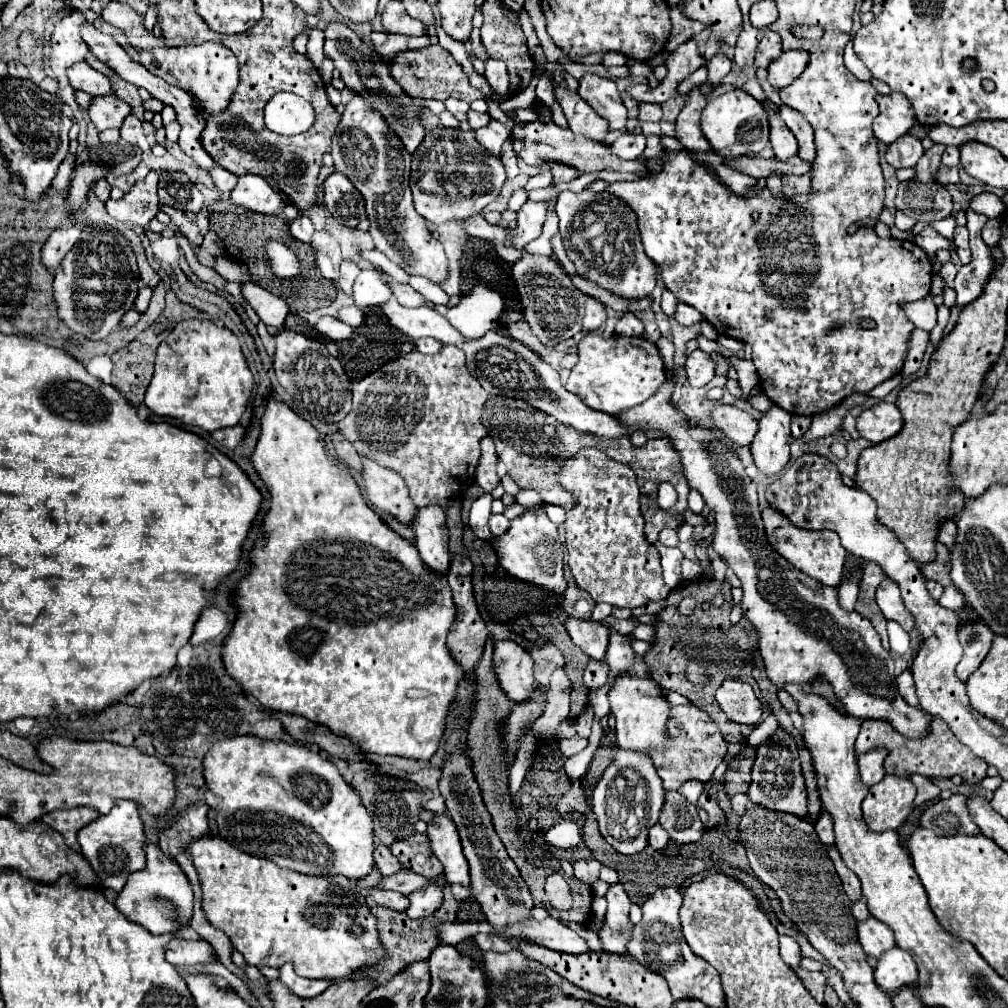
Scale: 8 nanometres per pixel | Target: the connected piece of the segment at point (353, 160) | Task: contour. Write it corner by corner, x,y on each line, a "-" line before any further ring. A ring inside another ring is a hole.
354,94
354,98
346,104
330,148
336,172
344,174
366,200
370,236
376,250
386,254
408,274
424,276
434,284
444,284
448,278
446,252
426,228
426,220
418,216
412,206
412,192
408,184
410,154
396,138
396,134
388,130
388,124
380,120
380,114
370,110
360,94

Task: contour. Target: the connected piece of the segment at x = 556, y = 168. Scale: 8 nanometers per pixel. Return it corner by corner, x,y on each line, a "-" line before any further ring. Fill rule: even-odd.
552,162
550,168
552,168
554,182
570,182
570,180
580,176
580,172
572,170
572,166
564,166
564,164
558,164
558,162

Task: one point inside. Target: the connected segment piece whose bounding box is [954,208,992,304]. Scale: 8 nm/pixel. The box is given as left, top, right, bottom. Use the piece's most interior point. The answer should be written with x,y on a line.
972,278

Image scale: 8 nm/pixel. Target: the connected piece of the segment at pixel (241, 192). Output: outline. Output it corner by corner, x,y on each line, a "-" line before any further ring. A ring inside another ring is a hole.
254,174
238,178
236,188
230,192
230,200
262,214
274,214
282,206
282,196
272,190
272,186
262,176

